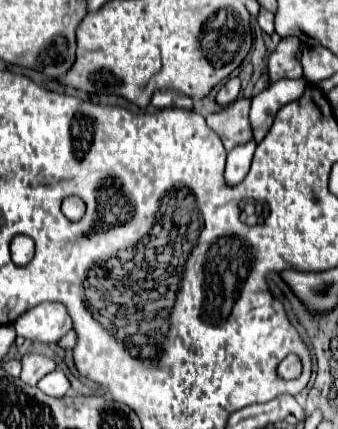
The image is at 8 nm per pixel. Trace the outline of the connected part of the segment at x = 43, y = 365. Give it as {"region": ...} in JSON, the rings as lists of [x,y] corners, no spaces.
{"region":[[[24,354],[22,356],[22,374],[20,374],[20,378],[28,386],[36,386],[36,382],[52,370],[56,370],[56,362],[48,356],[42,356],[42,354]]]}

